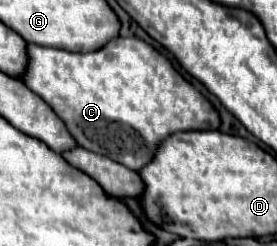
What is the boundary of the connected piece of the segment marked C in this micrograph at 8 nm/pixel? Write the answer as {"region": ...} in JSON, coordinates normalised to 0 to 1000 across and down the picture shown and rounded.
{"region":[[[433,146],[412,171],[390,171],[368,203],[318,220],[101,179],[101,228],[108,268],[79,333],[188,431],[188,447],[238,496],[274,577],[325,618],[412,642],[419,659],[448,667],[484,699],[549,659],[556,618],[570,618],[578,585],[614,545],[794,520],[794,463],[758,423],[758,407],[729,374],[715,374],[679,325],[664,325],[592,220],[578,220],[505,154]]]}

